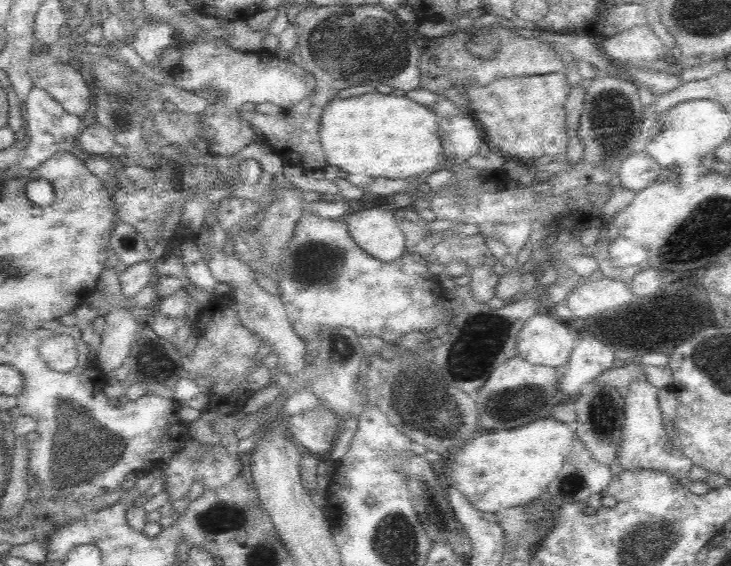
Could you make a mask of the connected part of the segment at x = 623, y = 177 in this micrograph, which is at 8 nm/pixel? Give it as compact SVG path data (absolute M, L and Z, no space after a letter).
M648 151L633 152L622 160L616 175L622 187L636 194L658 181L660 166Z

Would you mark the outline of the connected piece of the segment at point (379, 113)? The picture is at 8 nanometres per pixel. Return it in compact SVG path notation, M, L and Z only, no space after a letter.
M368 92L354 98L336 97L326 104L320 120L322 124L318 130L318 137L324 147L327 164L337 166L340 171L375 179L424 177L439 168L443 161L442 145L438 137L438 119L434 111L410 100L406 95Z

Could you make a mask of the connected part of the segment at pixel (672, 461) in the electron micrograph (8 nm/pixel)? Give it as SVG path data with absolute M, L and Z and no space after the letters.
M646 379L634 380L627 388L622 443L616 463L623 470L649 469L668 473L677 479L688 477L693 466L692 462L685 457L678 446L674 446L668 437L659 408L659 389L653 385L654 383Z

